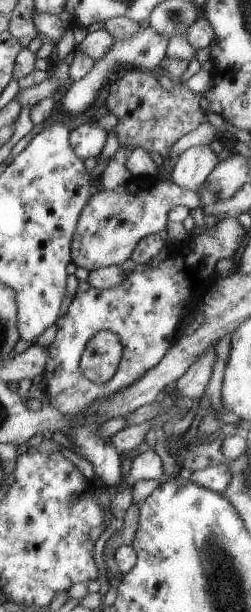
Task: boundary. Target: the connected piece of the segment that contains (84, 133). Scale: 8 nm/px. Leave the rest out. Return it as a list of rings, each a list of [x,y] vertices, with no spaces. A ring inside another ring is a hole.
[[[87,121],[70,131],[68,143],[74,155],[83,161],[89,157],[97,158],[106,138],[103,129],[97,127],[93,121]]]

